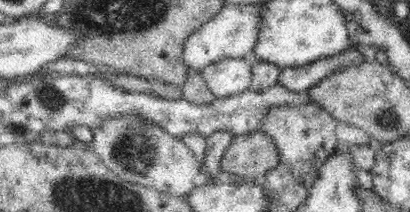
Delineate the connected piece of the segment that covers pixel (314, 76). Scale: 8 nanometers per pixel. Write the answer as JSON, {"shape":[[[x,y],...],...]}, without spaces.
{"shape":[[[349,47],[336,55],[323,57],[309,64],[296,67],[284,67],[278,78],[278,82],[292,92],[305,92],[313,88],[315,84],[319,84],[323,78],[331,76],[333,72],[351,66],[351,64],[363,64],[365,56],[361,50],[355,47]]]}

